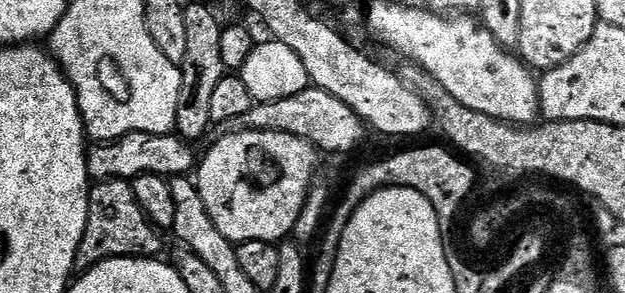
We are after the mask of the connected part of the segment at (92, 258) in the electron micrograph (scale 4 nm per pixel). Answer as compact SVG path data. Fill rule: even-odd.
M101 180L88 191L89 218L85 234L75 255L76 269L86 270L114 256L155 258L159 253L160 233L138 204L130 180Z

